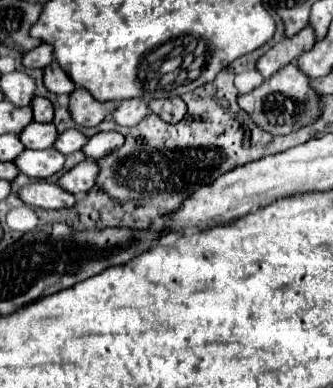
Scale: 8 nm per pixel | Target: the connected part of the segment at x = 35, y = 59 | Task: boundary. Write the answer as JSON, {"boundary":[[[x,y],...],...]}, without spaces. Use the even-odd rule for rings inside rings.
{"boundary":[[[45,43],[23,55],[23,67],[31,67],[31,69],[45,69],[51,61],[53,61],[51,49]]]}

